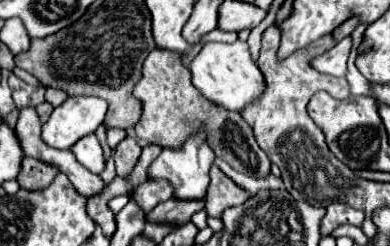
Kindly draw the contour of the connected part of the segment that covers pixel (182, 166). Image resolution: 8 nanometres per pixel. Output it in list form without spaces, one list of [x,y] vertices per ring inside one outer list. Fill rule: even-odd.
[[[202,127],[200,131],[192,133],[180,149],[164,149],[160,153],[160,157],[150,165],[148,175],[154,179],[158,179],[158,177],[170,179],[170,183],[174,187],[174,197],[178,197],[178,199],[204,199],[208,183],[210,183],[210,167],[212,167],[214,159],[216,159],[216,153],[208,145],[206,129]]]

